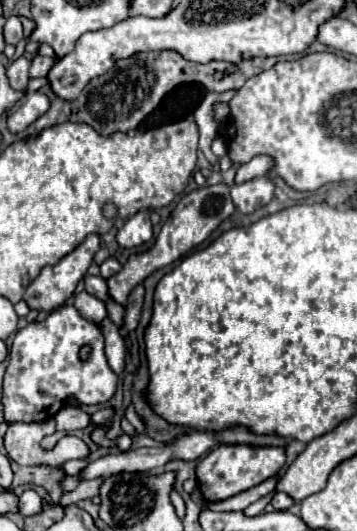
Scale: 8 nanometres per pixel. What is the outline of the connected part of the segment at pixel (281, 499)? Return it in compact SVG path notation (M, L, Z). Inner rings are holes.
M277 491L277 493L273 495L273 501L271 501L271 505L273 505L277 511L285 511L285 509L289 509L293 503L295 503L293 497L287 495L287 493L283 493L283 491Z

